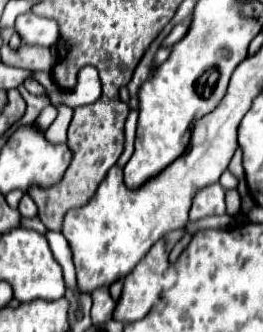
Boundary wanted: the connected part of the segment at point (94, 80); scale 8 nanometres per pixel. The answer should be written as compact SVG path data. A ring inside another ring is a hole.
M85 66L79 70L77 84L73 90L59 90L51 83L51 75L33 75L33 77L47 90L49 100L53 106L69 106L71 110L79 106L93 104L101 96L101 82L97 76L97 70L91 66Z

